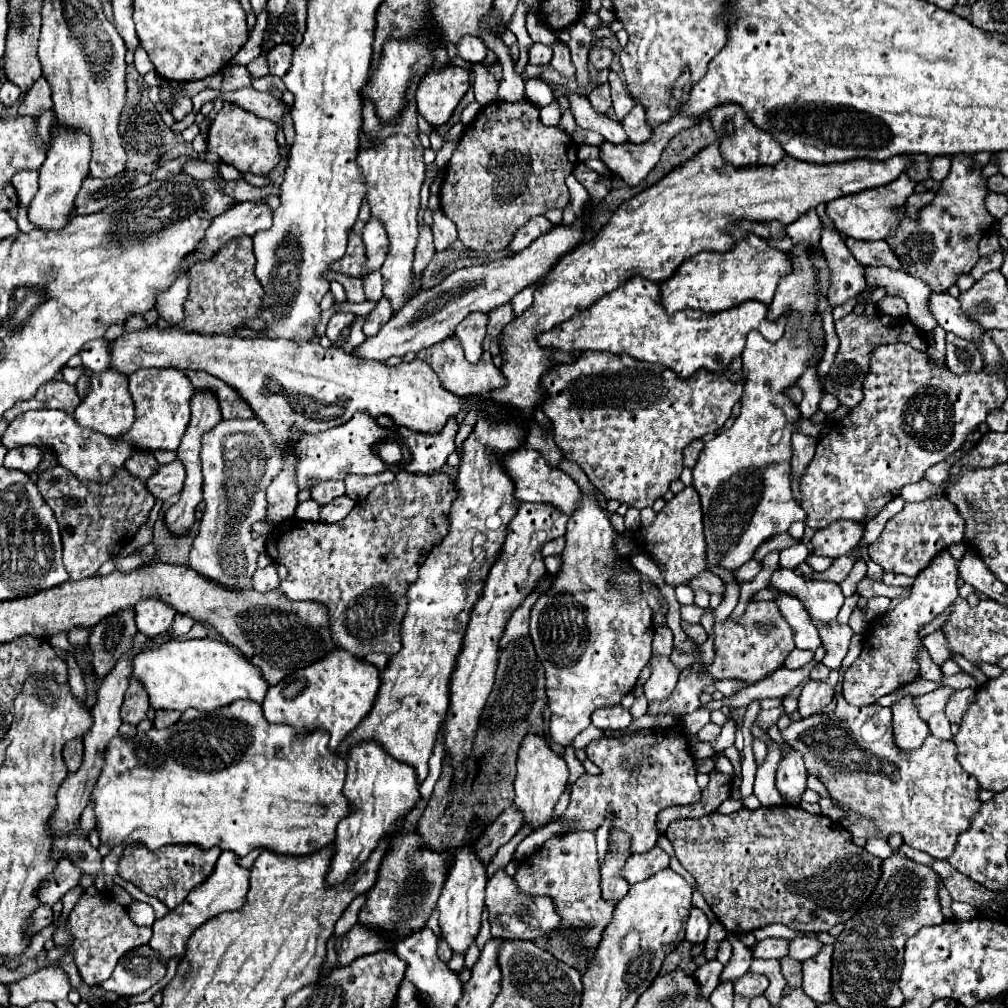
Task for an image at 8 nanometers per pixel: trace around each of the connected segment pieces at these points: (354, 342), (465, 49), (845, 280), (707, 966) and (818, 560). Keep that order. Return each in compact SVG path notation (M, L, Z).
M357 316L355 321L351 324L350 335L346 341L342 345L342 349L346 351L346 353L352 353L356 347L364 342L366 336L363 333L363 324L366 320L366 316Z
M466 35L464 39L460 39L458 43L458 55L464 59L464 61L470 61L470 63L482 63L486 59L486 45L482 39L476 39L472 35Z
M820 225L820 247L830 269L830 287L828 287L828 305L834 309L848 299L866 291L864 267L852 257L840 231L834 227Z
M712 959L712 961L706 961L702 967L698 967L696 969L696 981L698 981L698 991L700 991L700 995L704 995L704 997L708 997L712 991L714 991L714 987L718 985L718 981L720 981L720 971L724 969L724 965L718 961L718 959Z
M810 555L806 559L806 563L814 569L814 571L826 571L832 567L832 559L830 557L820 557L820 555Z

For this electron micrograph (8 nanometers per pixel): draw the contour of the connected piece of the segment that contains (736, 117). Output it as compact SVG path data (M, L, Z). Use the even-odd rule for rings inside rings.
M726 103L722 107L716 107L708 117L710 117L714 133L718 133L720 153L726 163L734 167L762 167L762 165L776 165L784 157L784 149L780 147L780 143L766 131L754 127L748 115L740 111L738 105Z

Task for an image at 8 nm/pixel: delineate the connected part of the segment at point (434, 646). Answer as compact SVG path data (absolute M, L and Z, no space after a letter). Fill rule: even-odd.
M478 415L474 431L470 433L470 437L464 441L464 447L462 447L462 461L460 461L460 471L456 477L456 487L460 491L460 497L452 503L452 509L450 509L450 533L438 545L434 545L424 567L420 567L418 571L418 579L410 585L408 611L402 621L402 649L390 657L386 669L380 673L382 687L378 691L372 711L344 739L344 743L338 749L338 755L344 757L346 751L350 751L354 745L362 741L376 741L390 757L414 767L418 783L426 779L428 759L432 757L438 729L448 711L448 679L454 669L456 655L460 653L460 645L462 645L462 637L470 621L470 613L476 601L480 599L484 579L496 561L498 549L504 543L506 525L516 515L516 507L518 507L518 501L514 499L514 483L508 479L504 471L500 471L502 467L498 461L486 457L486 449L492 447L496 455L506 453L516 447L522 447L522 439L524 439L524 429L520 423L516 421L494 423Z

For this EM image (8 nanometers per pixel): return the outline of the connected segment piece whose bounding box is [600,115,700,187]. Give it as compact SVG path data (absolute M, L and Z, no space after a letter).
M674 115L670 121L662 123L654 129L650 141L642 145L614 145L604 143L600 145L600 159L608 165L608 169L618 175L626 185L636 187L660 161L660 153L666 147L666 143L682 129L688 129L696 125L698 117L686 117L686 115Z

